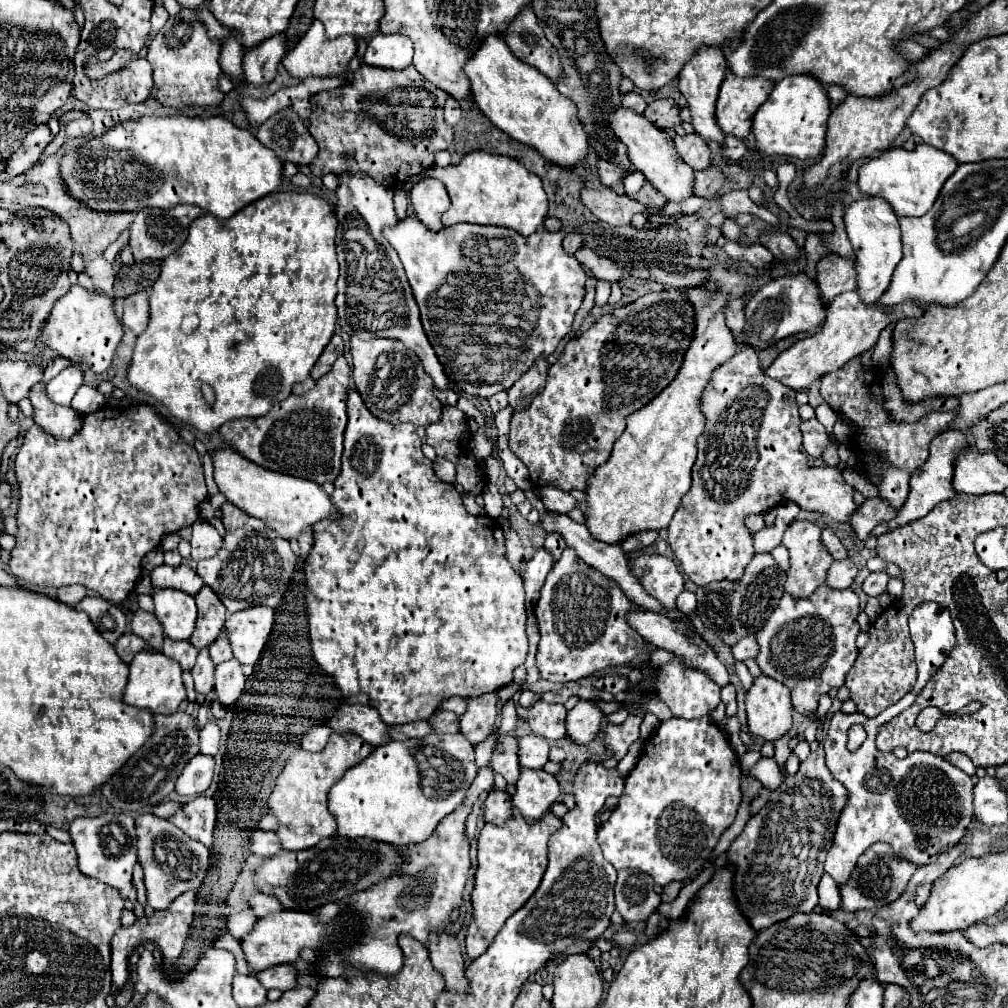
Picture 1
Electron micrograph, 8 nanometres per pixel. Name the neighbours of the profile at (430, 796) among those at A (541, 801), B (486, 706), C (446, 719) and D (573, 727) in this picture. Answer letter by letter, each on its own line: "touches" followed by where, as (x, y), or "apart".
A: apart
B: touches (466, 738)
C: touches (445, 733)
D: apart

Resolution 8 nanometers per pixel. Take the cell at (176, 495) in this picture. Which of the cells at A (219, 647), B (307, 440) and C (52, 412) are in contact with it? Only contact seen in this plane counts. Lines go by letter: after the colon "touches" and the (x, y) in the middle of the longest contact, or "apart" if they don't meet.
A: apart
B: apart
C: touches (56, 436)

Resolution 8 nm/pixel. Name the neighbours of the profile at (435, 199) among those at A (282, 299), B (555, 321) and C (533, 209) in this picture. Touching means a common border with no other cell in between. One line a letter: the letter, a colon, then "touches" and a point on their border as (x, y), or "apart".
A: apart
B: touches (424, 224)
C: touches (447, 194)

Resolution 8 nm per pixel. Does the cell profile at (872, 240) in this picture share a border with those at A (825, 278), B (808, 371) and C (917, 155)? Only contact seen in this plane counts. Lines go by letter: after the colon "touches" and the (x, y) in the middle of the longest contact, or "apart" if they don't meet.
A: touches (855, 275)
B: touches (861, 301)
C: touches (887, 202)

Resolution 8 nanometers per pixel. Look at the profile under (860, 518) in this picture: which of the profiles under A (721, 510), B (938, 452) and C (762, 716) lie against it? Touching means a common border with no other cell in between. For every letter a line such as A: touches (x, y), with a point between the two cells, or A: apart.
A: touches (851, 515)
B: touches (893, 518)
C: apart

